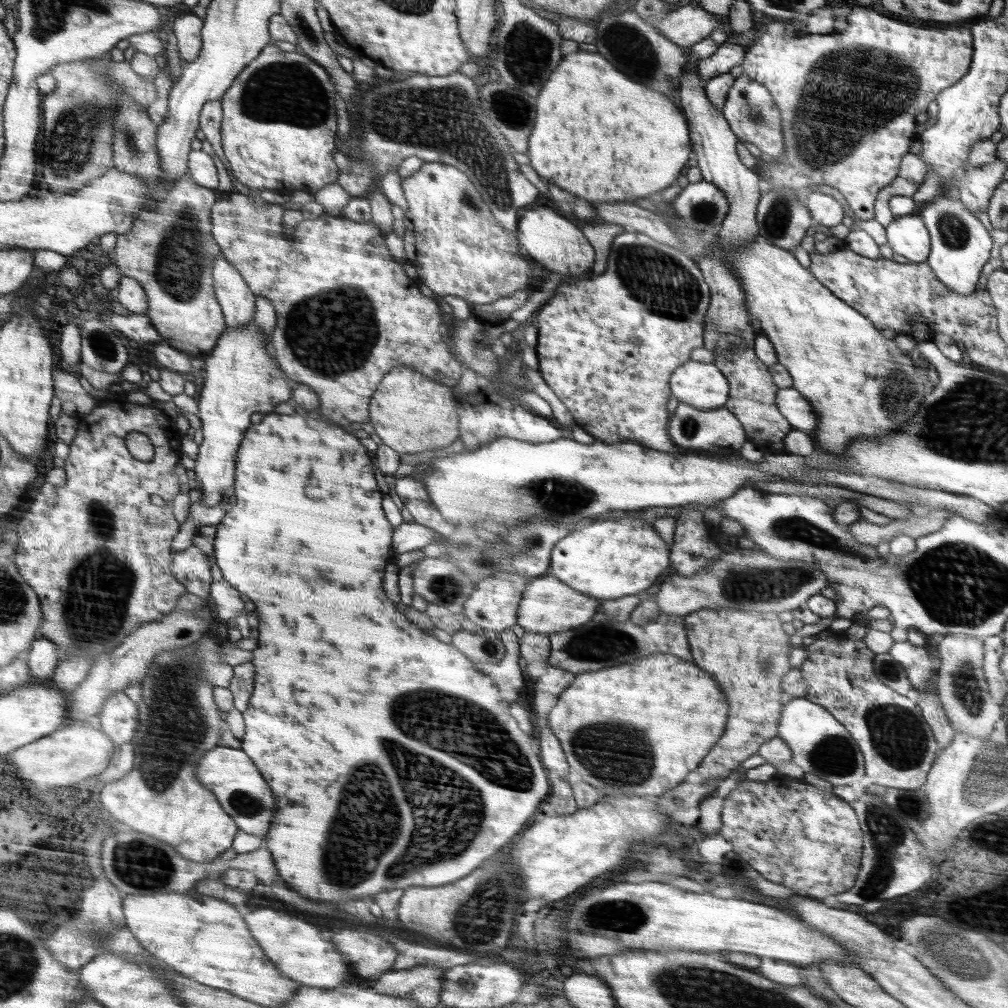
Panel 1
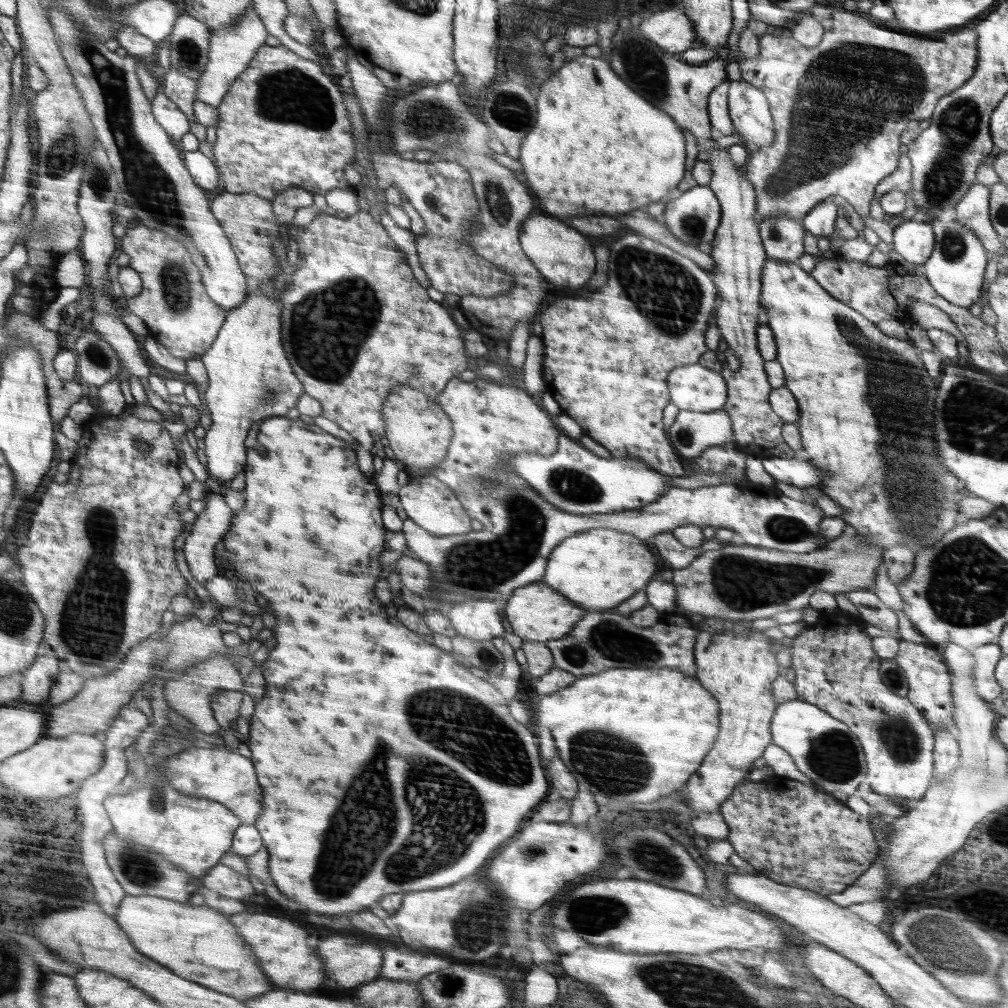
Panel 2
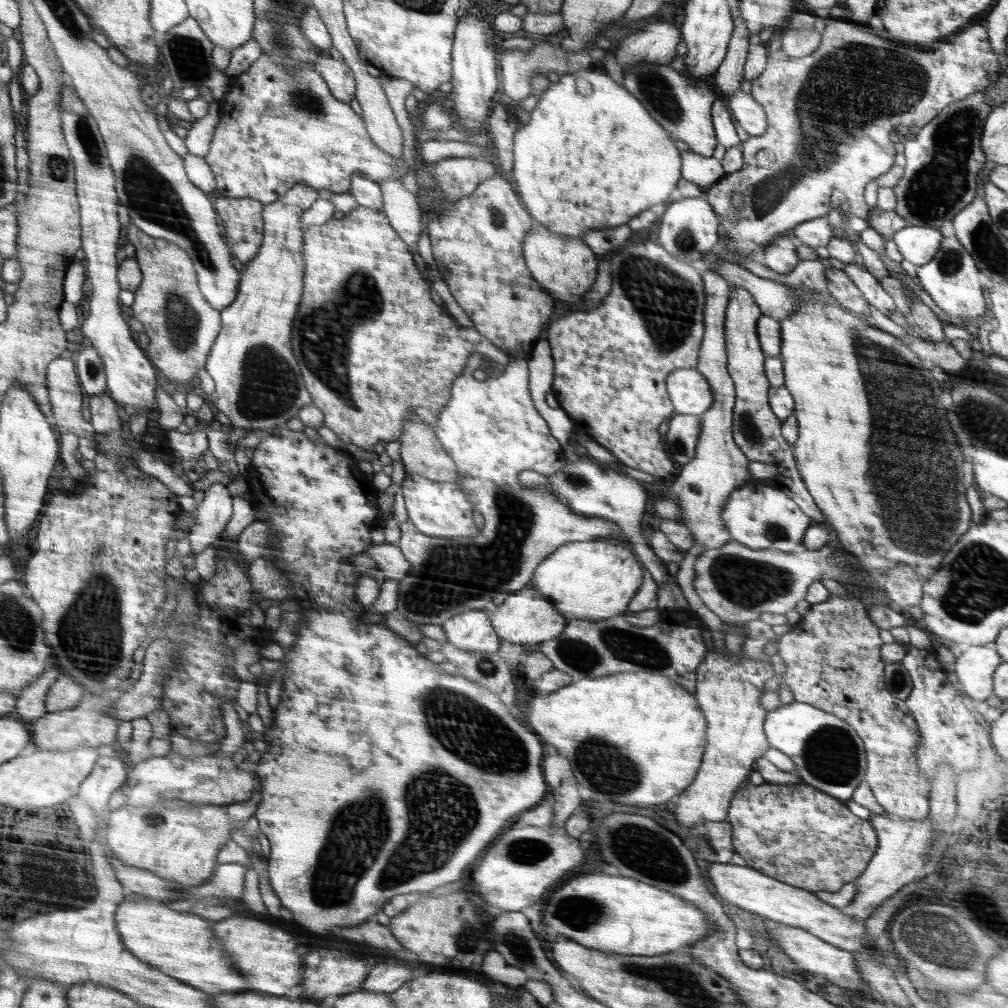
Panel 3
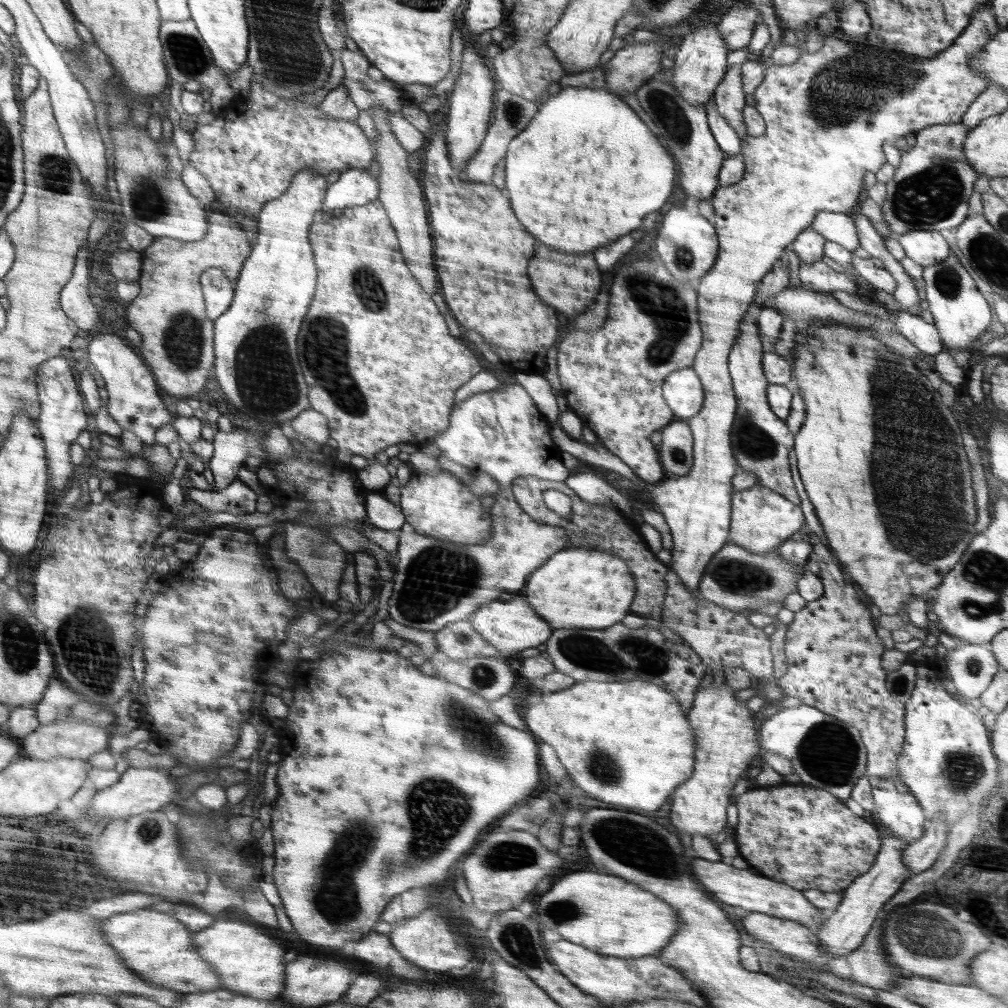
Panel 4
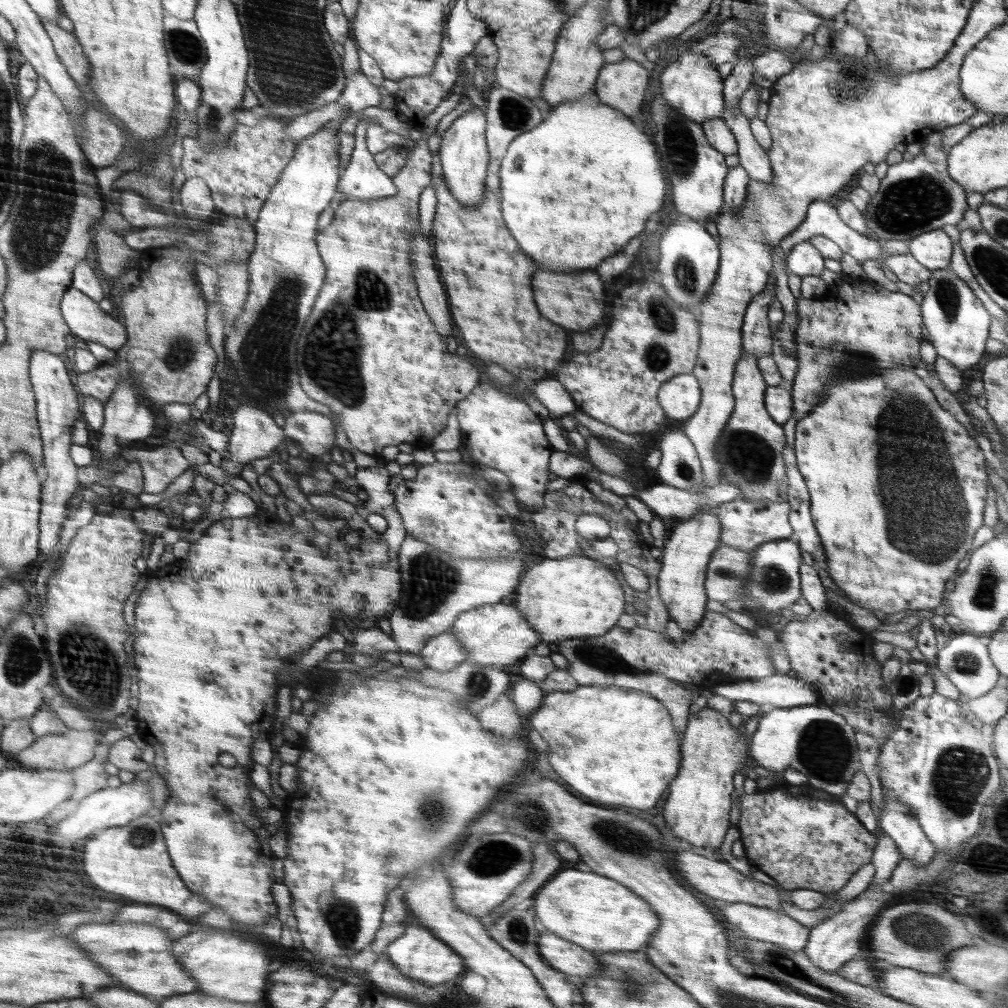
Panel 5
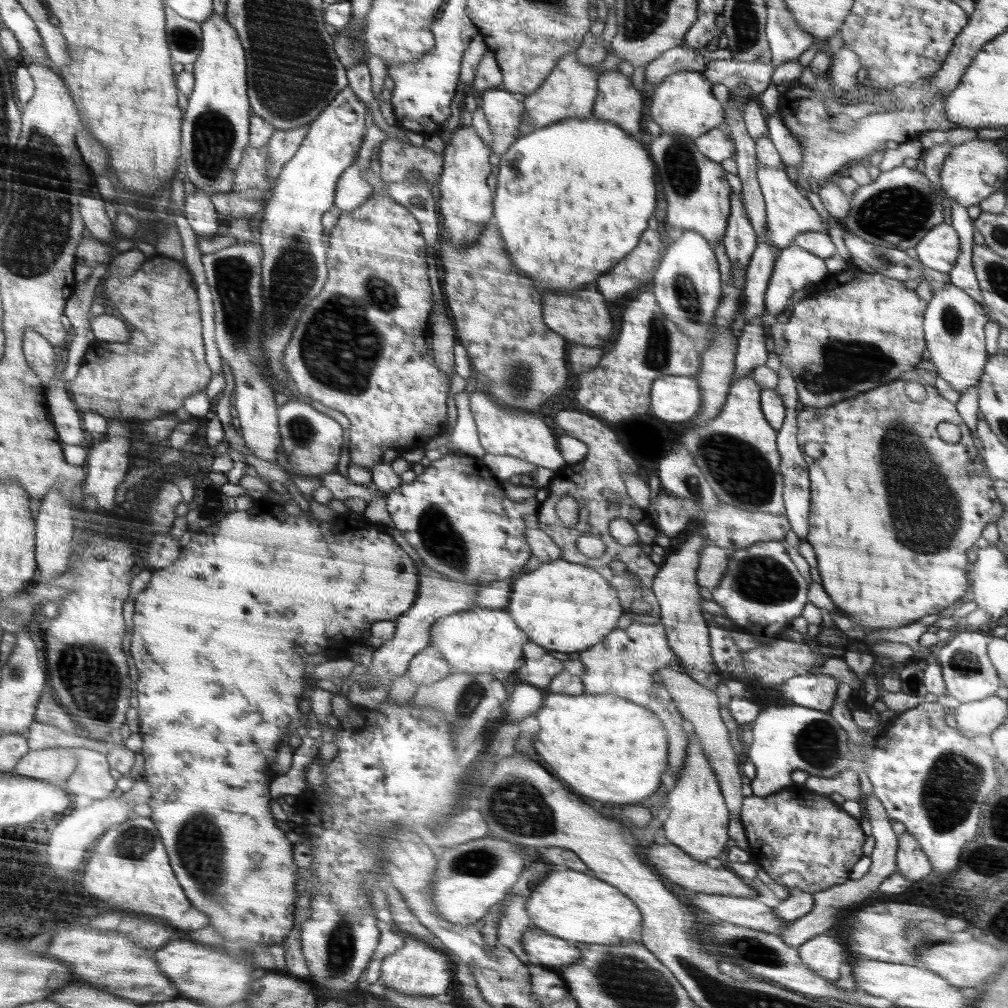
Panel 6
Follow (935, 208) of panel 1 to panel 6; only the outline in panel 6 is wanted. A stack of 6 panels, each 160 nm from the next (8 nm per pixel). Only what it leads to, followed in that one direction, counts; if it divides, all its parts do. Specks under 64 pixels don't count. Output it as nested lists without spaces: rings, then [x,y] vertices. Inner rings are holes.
[[[952,283],[938,292],[934,291],[928,302],[924,332],[927,335],[930,360],[935,366],[936,376],[946,380],[956,392],[976,387],[983,376],[988,358],[984,348],[984,324],[988,322],[988,316],[984,309],[982,304]]]

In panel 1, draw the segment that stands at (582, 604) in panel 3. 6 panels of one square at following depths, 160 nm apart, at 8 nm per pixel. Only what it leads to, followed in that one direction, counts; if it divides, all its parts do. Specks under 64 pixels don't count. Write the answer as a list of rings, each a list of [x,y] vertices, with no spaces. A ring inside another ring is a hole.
[[[620,518],[594,522],[567,535],[552,551],[550,575],[559,577],[564,584],[578,592],[603,601],[622,596],[639,595],[650,588],[668,566],[671,554],[667,544],[647,520]]]

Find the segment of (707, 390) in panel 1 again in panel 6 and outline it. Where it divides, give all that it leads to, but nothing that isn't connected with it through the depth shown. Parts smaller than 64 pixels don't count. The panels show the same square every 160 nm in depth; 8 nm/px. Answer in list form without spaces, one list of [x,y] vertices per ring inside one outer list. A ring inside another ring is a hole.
[[[660,376],[651,392],[652,414],[662,422],[685,422],[700,412],[702,390],[694,376]]]

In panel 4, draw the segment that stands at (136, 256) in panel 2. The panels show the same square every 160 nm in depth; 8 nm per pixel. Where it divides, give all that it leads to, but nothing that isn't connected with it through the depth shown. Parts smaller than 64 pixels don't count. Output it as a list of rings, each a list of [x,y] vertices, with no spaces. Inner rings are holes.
[[[212,214],[206,227],[203,239],[186,242],[157,237],[155,243],[142,252],[141,293],[128,308],[131,326],[143,334],[144,344],[138,348],[143,358],[151,365],[161,388],[181,399],[200,394],[210,368],[215,365],[215,348],[212,348],[215,324],[204,314],[199,280],[208,268],[217,267],[223,270],[235,290],[236,280],[253,247],[243,226],[230,216]]]

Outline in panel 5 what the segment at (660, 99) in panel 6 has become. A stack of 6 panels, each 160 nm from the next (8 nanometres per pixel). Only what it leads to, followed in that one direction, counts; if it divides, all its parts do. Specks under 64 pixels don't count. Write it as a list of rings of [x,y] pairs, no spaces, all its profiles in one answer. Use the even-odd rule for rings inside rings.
[[[703,52],[682,53],[678,59],[671,63],[660,76],[661,97],[672,108],[682,112],[688,120],[698,123],[722,118],[726,100],[723,96],[723,79],[718,72],[718,66],[710,56]]]

